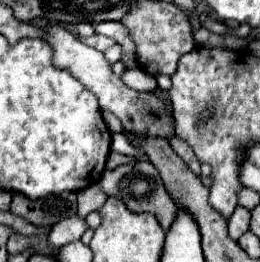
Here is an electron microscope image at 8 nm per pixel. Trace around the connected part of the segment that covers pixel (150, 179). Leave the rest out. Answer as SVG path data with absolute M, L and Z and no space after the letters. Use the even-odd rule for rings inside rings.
M138 160L134 166L132 164L124 164L124 166L118 166L114 170L106 170L98 184L102 186L102 190L108 196L120 196L124 200L124 204L132 212L150 212L150 214L154 214L164 230L168 230L170 224L176 218L176 204L174 204L174 200L166 192L164 184L160 180L160 174L156 172L156 168L150 162L146 162L146 160Z

